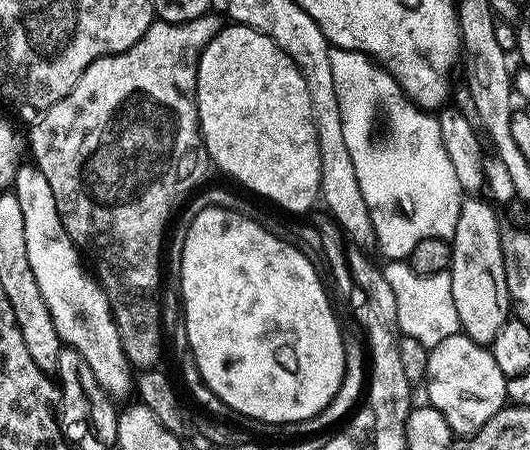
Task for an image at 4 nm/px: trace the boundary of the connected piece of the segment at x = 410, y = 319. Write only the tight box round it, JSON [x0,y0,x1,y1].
[382,261,461,349]

